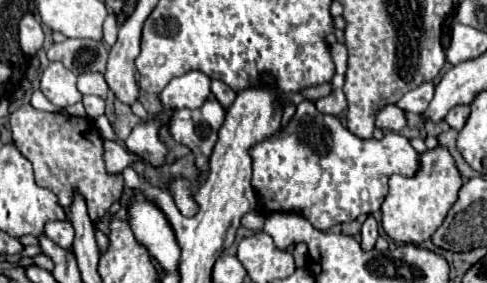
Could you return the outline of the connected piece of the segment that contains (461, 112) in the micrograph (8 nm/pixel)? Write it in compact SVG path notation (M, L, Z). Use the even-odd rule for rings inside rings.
M461 104L461 106L451 108L451 112L445 116L447 124L449 124L451 128L455 128L455 130L461 130L461 128L465 126L467 118L469 118L469 106L467 106L467 104Z

